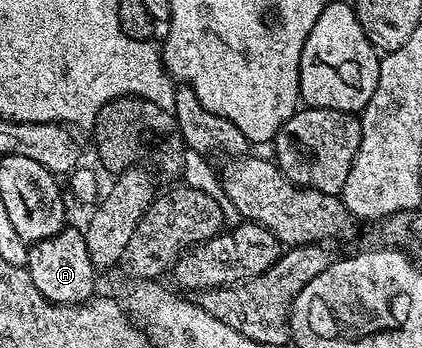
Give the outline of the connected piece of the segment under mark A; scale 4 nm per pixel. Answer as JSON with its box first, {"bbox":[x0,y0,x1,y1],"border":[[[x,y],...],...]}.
{"bbox":[27,225,95,305],"border":[[[73,225],[66,226],[65,230],[32,244],[28,248],[27,270],[31,281],[35,281],[35,289],[39,289],[39,293],[43,293],[43,297],[49,303],[76,305],[88,303],[94,298],[95,272],[91,265],[91,257],[87,253],[85,236],[78,228],[76,231]]]}

